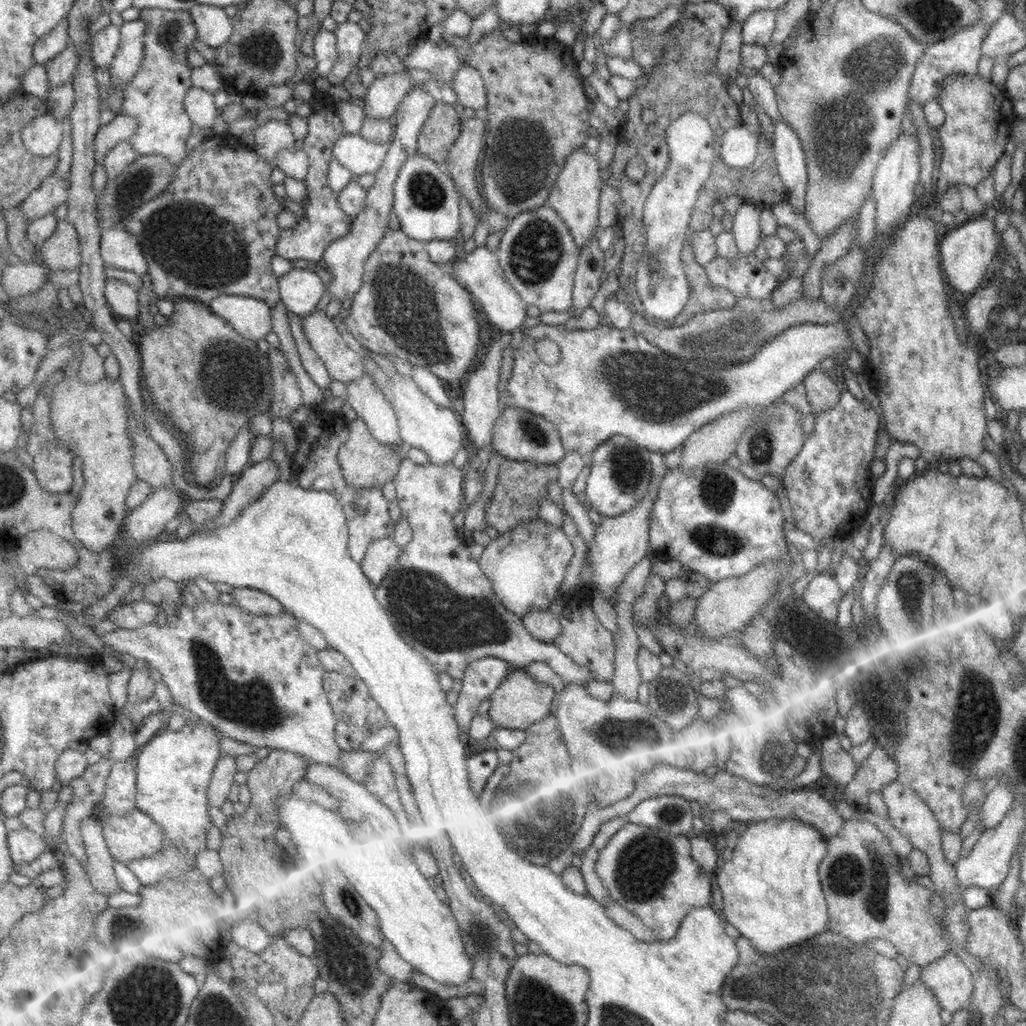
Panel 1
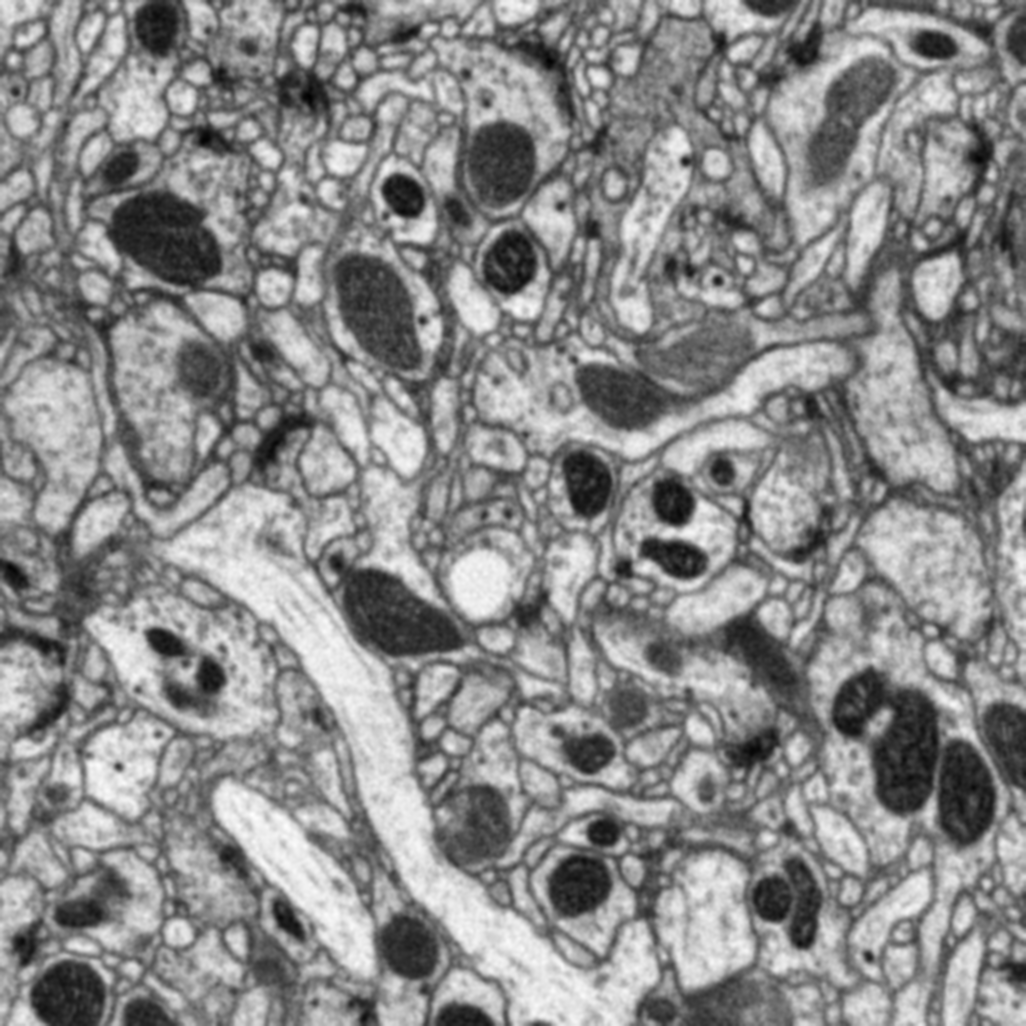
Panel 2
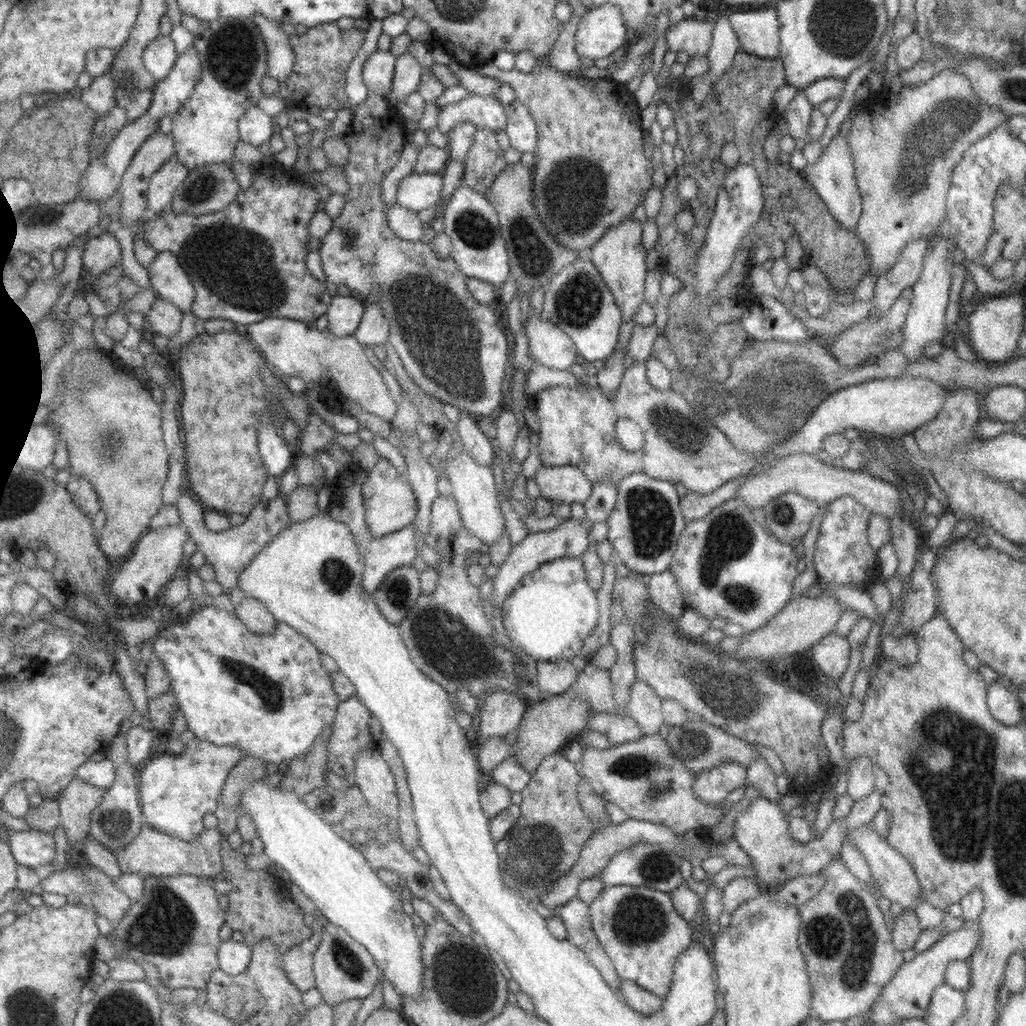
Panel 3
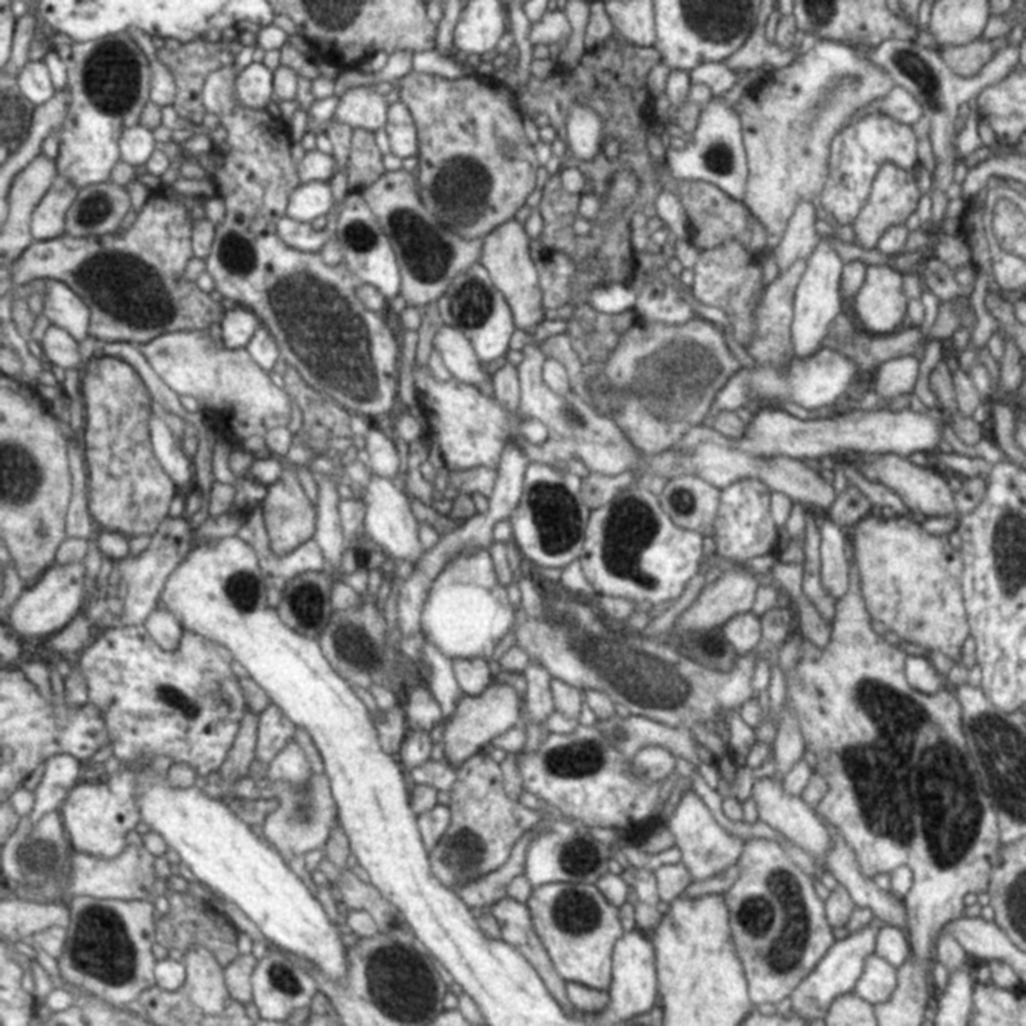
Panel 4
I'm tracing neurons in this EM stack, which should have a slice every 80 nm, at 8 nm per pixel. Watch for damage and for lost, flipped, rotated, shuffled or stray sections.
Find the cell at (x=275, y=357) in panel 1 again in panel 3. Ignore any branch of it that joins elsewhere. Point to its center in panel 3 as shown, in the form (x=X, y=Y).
(x=317, y=436)

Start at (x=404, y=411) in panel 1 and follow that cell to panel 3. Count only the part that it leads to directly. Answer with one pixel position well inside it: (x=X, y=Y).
(x=473, y=488)

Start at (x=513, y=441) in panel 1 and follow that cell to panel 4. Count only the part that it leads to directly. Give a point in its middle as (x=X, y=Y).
(x=478, y=481)

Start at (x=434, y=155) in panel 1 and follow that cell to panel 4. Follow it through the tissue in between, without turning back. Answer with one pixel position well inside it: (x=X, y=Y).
(x=366, y=166)

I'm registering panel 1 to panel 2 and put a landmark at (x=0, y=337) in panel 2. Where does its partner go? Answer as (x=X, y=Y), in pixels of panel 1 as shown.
(x=31, y=353)

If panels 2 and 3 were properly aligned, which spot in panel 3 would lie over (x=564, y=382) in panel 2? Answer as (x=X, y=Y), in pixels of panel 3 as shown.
(x=631, y=419)

